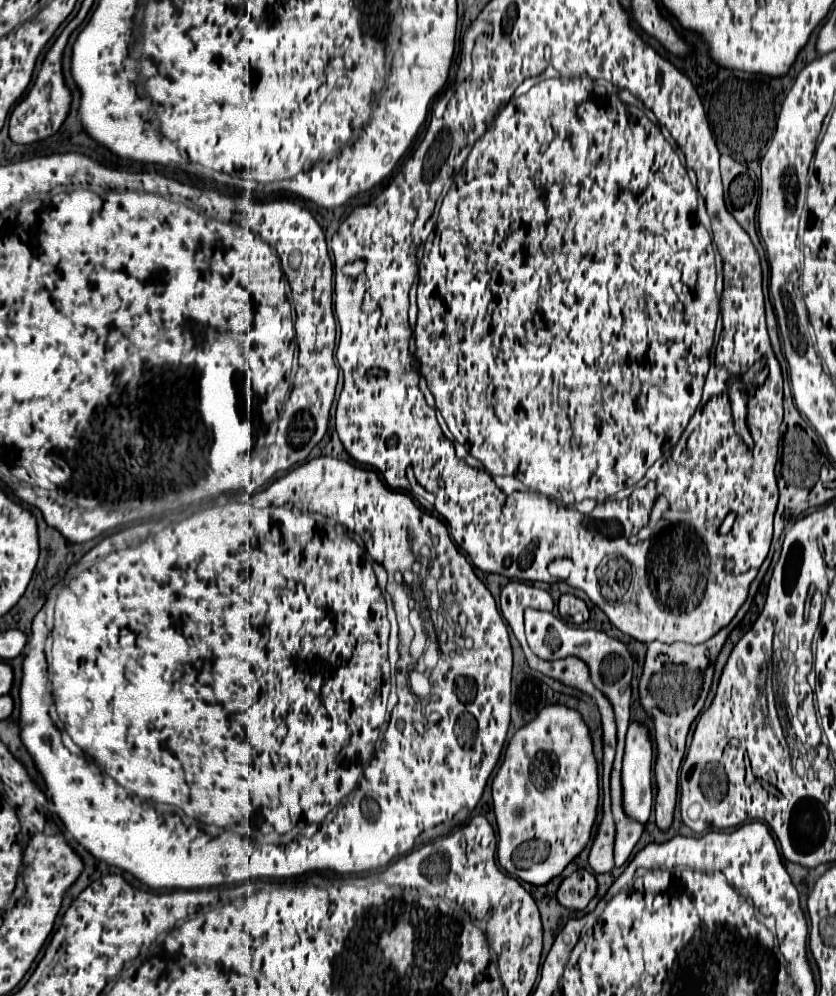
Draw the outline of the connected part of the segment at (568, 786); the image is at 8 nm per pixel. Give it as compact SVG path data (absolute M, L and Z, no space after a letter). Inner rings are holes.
M546 706L544 710L540 710L540 714L532 722L528 722L524 728L520 728L514 734L514 738L510 740L506 754L504 754L504 762L502 762L498 774L492 782L492 798L494 798L494 814L496 814L496 822L498 822L498 862L500 862L500 866L510 876L520 878L520 880L530 882L530 884L536 884L536 886L546 884L554 876L558 876L568 866L568 862L572 862L574 856L578 856L580 850L586 846L586 842L592 836L592 826L594 826L594 820L596 820L598 766L596 766L596 760L594 760L594 754L592 754L592 740L590 740L590 734L588 734L588 728L586 728L582 716L576 710L570 710L566 706Z

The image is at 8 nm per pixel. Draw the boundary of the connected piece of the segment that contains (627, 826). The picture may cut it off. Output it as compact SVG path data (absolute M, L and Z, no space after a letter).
M612 808L614 824L616 824L616 846L614 846L614 864L622 866L630 852L634 850L644 826L628 816L624 816L622 808Z

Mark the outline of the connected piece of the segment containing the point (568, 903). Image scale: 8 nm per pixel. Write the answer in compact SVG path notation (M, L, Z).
M582 870L582 874L574 872L562 880L562 884L556 892L556 898L566 908L584 910L594 894L596 894L596 878L594 878L594 874Z

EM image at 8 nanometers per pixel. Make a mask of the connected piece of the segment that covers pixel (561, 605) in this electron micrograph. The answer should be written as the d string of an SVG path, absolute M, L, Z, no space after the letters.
M562 594L560 596L560 600L558 600L558 612L560 612L562 620L568 622L568 624L582 624L590 616L586 602L580 600L580 598L576 598L576 596L570 596L570 594Z

